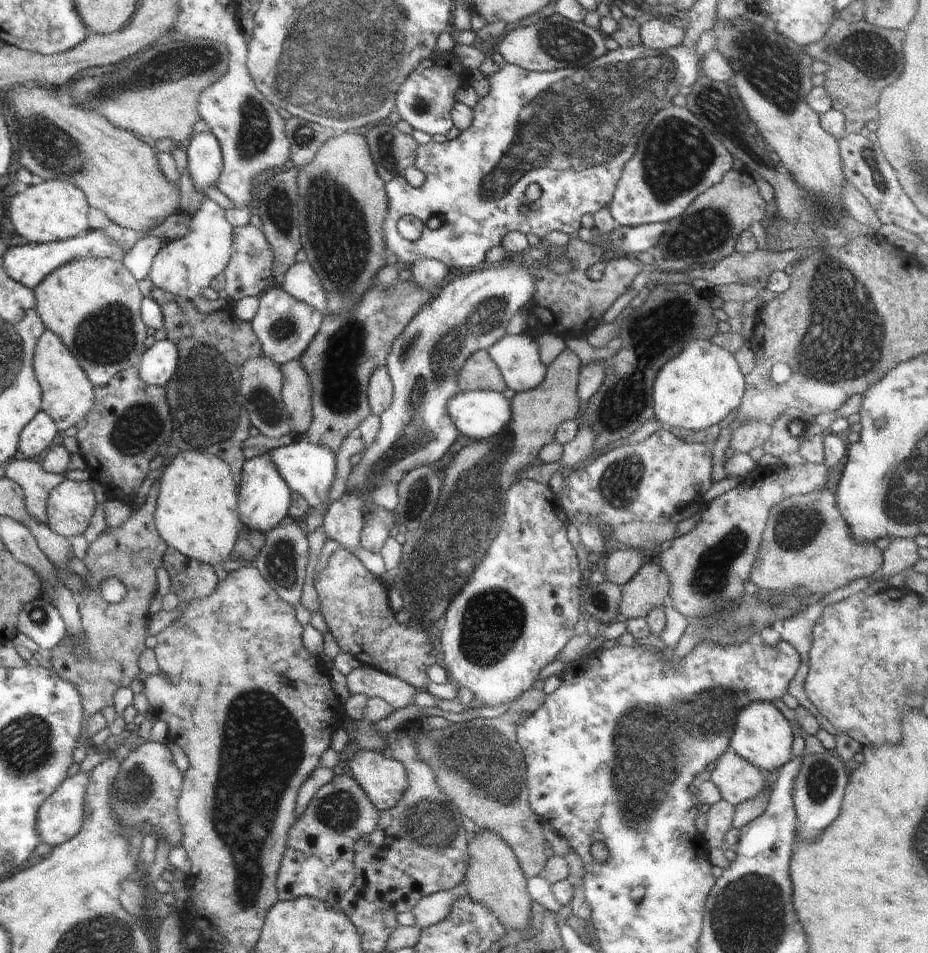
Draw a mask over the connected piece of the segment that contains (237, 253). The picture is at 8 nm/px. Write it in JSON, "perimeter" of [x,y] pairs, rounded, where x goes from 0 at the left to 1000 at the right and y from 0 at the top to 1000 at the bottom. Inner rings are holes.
{"perimeter":[[[263,236],[250,240],[250,267],[244,281],[240,283],[242,290],[242,304],[240,311],[248,318],[262,314],[263,312],[280,312],[288,304],[291,294],[294,274],[294,262],[290,257],[284,244],[274,236]]]}

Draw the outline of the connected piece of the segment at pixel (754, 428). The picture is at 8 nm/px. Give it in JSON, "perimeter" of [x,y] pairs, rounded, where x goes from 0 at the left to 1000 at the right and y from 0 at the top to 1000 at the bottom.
{"perimeter":[[[806,442],[800,444],[789,454],[786,468],[793,475],[806,476],[813,470],[821,468],[831,459],[832,445],[825,442]]]}

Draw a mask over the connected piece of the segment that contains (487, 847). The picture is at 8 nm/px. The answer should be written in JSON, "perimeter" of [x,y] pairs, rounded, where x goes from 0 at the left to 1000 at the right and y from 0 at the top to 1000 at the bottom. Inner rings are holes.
{"perimeter":[[[514,869],[506,875],[503,895],[505,906],[500,923],[503,937],[511,944],[525,949],[548,976],[570,976],[573,944],[567,933],[568,921],[552,889],[537,873]]]}

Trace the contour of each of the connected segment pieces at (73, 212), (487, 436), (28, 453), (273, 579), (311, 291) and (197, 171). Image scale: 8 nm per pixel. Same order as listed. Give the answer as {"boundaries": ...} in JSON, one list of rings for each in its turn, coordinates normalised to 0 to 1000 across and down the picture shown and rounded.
{"boundaries":[[[[67,187],[52,188],[40,194],[27,195],[26,199],[17,203],[11,212],[11,231],[17,243],[28,250],[30,255],[55,255],[58,253],[70,253],[82,249],[84,243],[95,241],[95,214],[94,206],[91,206],[88,198],[81,193]]],[[[534,410],[496,411],[482,422],[491,449],[515,463],[532,462],[553,440],[551,422]]],[[[43,430],[39,433],[39,437],[26,447],[24,453],[22,453],[22,476],[24,481],[28,482],[43,482],[43,476],[47,472],[52,472],[58,464],[58,460],[63,458],[63,450],[60,449],[61,444],[57,441],[57,438],[53,433],[48,433]]],[[[319,550],[300,551],[290,559],[284,560],[287,569],[275,584],[276,596],[289,611],[291,617],[294,617],[307,633],[314,634],[317,638],[323,632],[332,590],[331,562],[325,559],[324,554],[325,551],[320,552]]],[[[318,275],[306,289],[303,300],[319,315],[333,319],[349,329],[352,322],[352,311],[345,291],[332,275]]],[[[210,140],[197,153],[202,161],[202,177],[213,201],[236,190],[240,162],[235,146],[228,140]]]]}

